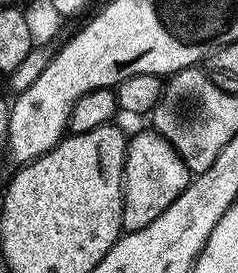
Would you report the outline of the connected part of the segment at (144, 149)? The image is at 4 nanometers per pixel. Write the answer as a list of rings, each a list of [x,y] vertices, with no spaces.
[[[145,128],[141,134],[132,134],[128,140],[128,151],[124,156],[124,230],[141,230],[150,224],[173,200],[188,186],[190,171],[163,134],[157,134],[151,128]]]

